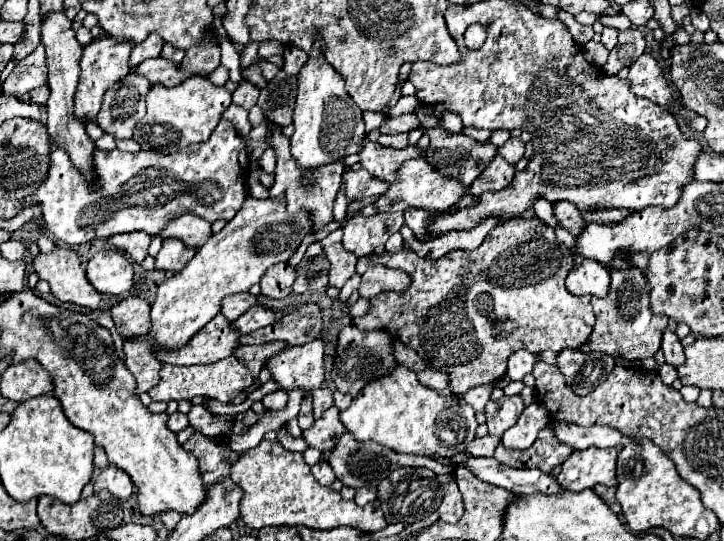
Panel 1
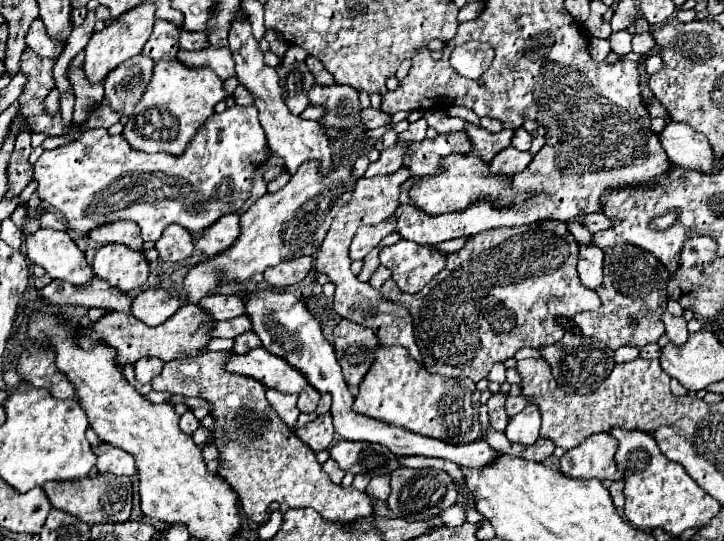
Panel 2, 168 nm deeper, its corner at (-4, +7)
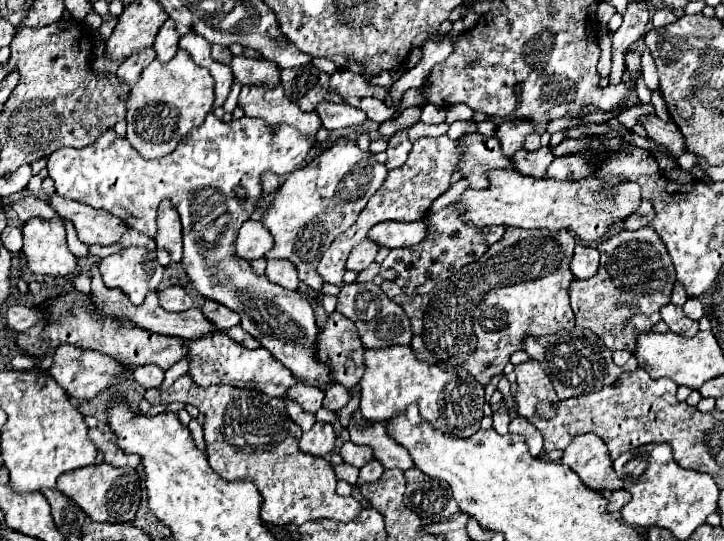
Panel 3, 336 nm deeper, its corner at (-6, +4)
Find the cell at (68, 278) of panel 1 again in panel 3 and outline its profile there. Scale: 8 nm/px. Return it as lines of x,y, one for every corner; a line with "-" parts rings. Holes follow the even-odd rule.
32,218
22,226
24,260
34,274
74,276
76,256
66,246
60,218

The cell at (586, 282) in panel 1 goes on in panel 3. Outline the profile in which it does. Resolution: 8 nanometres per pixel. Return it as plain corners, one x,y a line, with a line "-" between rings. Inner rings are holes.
582,244
576,246
572,262
570,262
570,270
572,270
574,278
578,278
578,280
592,278
598,268
598,260
600,260
600,256
598,256
596,248
582,246

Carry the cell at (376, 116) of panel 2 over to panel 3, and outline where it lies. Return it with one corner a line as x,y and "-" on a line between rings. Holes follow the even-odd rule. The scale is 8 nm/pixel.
322,102
320,106
314,108
314,112
318,114
320,122
328,128
328,130
338,130
338,128
350,128
350,126
362,126
368,118
362,110
352,108
344,102
334,104
334,102

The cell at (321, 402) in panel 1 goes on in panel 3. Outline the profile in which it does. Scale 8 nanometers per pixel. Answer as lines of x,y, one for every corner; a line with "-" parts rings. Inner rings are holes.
332,384
328,390
326,390
326,396
324,396
324,408
326,410
340,410
342,406
346,406
350,400
350,392
342,386
342,384

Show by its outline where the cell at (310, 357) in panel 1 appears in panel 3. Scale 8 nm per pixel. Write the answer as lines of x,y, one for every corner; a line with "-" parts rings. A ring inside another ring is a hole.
214,330
196,340
184,340
184,346
188,348
186,358
190,362
188,376
192,378
192,382
196,386
230,384
230,386
238,386
238,388
254,388
254,390
260,390
274,398
284,398
284,392
292,384
296,384
296,378
292,376
292,372
288,368
284,368
284,364
280,364
276,358
272,358
272,354
266,348
248,350
242,344
228,338
220,330
218,332

